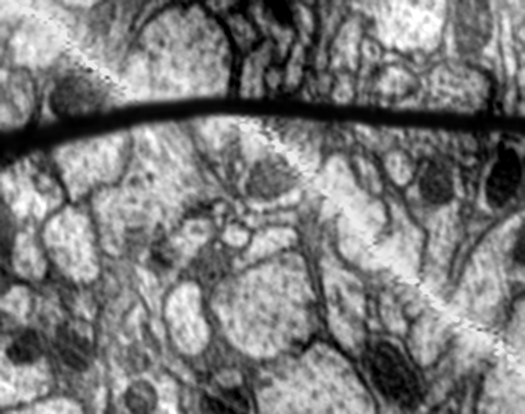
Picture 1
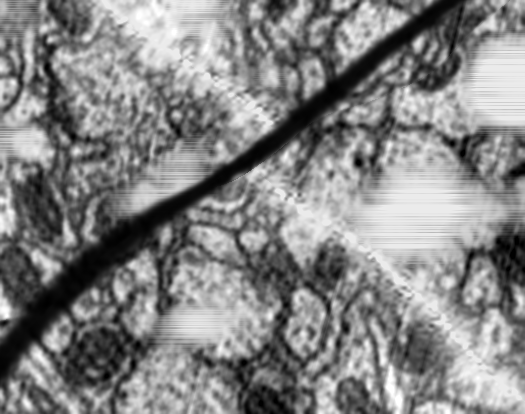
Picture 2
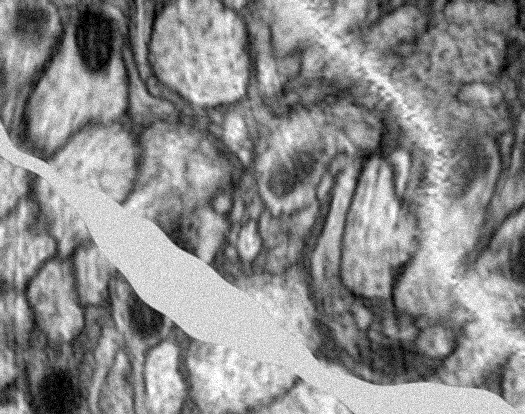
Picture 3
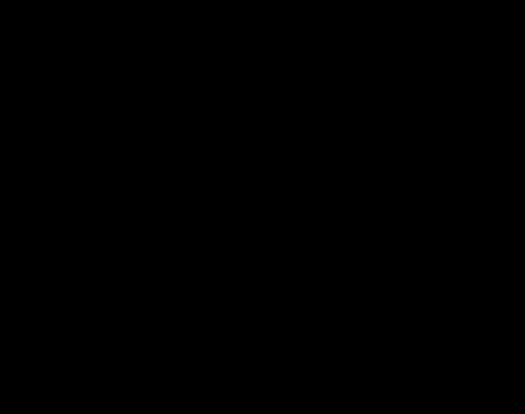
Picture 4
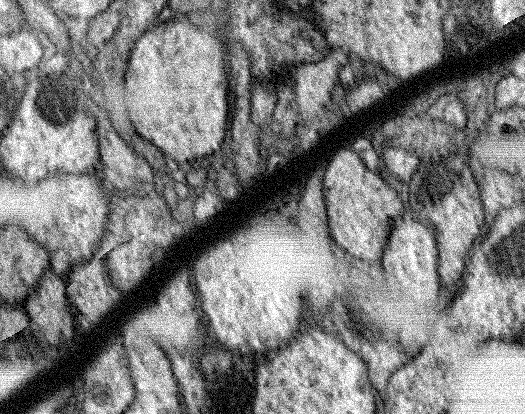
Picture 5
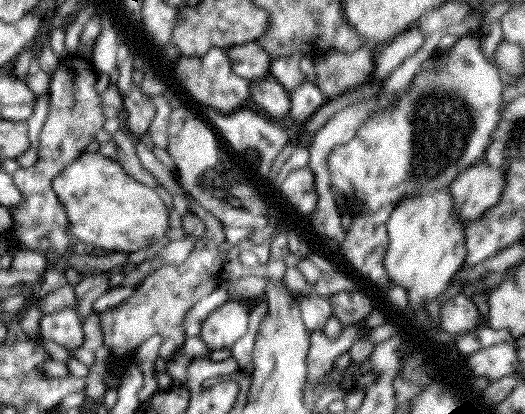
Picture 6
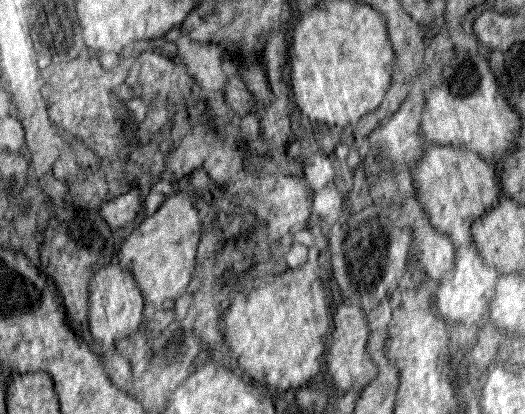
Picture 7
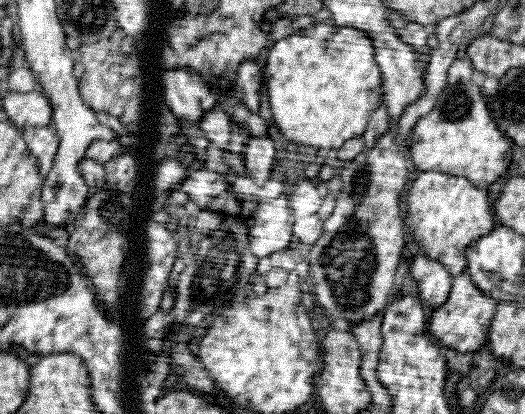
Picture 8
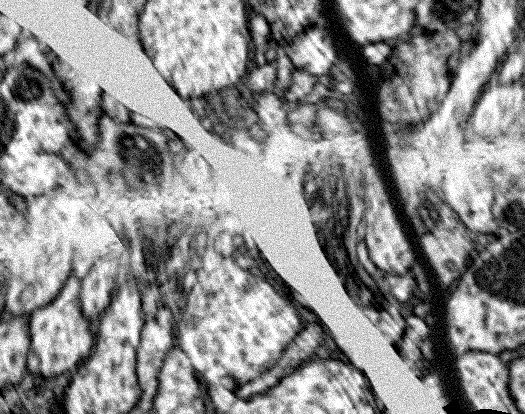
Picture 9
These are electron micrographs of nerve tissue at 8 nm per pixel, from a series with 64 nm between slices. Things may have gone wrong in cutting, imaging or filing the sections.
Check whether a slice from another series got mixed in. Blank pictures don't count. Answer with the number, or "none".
6

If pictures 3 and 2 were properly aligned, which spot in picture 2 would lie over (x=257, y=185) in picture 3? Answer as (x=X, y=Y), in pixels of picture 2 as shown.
(x=256, y=193)

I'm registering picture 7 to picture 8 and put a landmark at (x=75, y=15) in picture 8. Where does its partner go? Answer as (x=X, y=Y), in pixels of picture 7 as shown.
(x=48, y=37)

